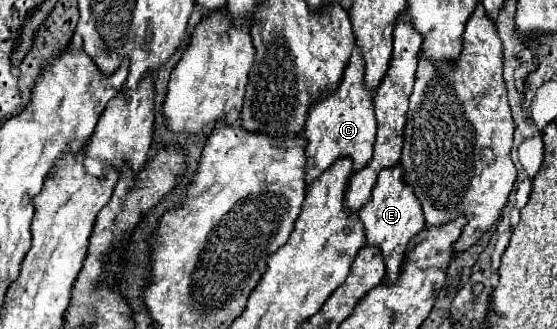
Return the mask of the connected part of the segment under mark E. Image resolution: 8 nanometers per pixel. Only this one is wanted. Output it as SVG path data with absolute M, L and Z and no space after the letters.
M397 164L393 168L385 168L381 170L379 178L377 178L377 186L373 188L373 196L371 200L361 206L359 210L359 218L365 224L365 234L367 234L367 244L381 248L383 258L385 258L385 266L387 266L387 276L385 282L395 282L405 258L405 248L409 244L409 240L423 230L425 226L425 218L423 218L423 210L419 200L415 198L411 186L405 180L403 174L403 166Z

